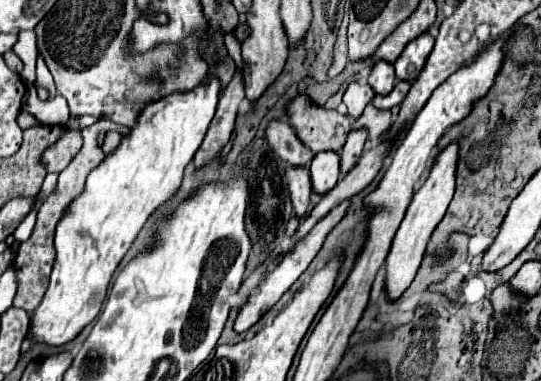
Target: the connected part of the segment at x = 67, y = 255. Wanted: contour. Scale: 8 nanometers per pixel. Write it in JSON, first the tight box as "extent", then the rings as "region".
{"extent":[27,78,219,346],"region":[[[211,78],[207,86],[203,82],[201,86],[197,86],[187,94],[173,94],[159,102],[147,104],[143,114],[139,114],[137,118],[137,126],[131,128],[131,134],[121,140],[121,146],[115,150],[115,154],[107,156],[103,164],[99,164],[87,176],[85,192],[71,202],[65,216],[57,224],[55,232],[57,260],[51,272],[49,290],[43,296],[41,304],[31,312],[31,322],[27,332],[31,342],[47,346],[63,346],[71,342],[99,314],[103,300],[107,296],[111,276],[117,270],[119,262],[139,236],[149,216],[167,200],[171,200],[179,190],[183,180],[183,170],[203,142],[205,130],[217,108],[217,100],[219,100],[219,80]]]}

